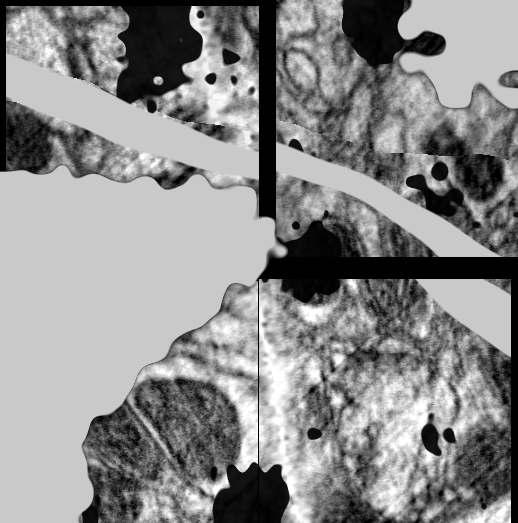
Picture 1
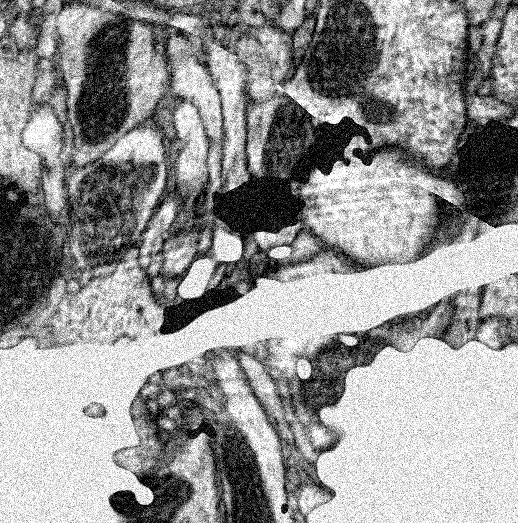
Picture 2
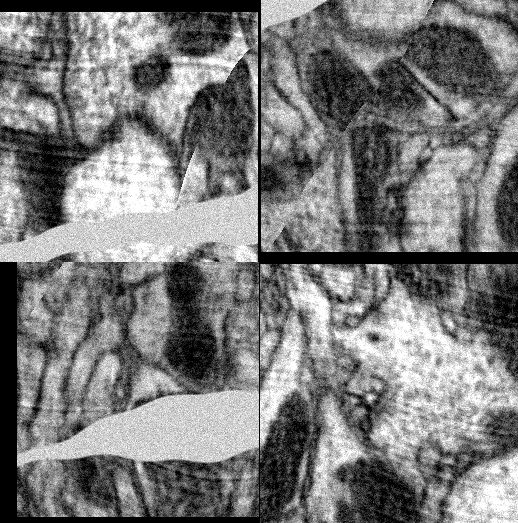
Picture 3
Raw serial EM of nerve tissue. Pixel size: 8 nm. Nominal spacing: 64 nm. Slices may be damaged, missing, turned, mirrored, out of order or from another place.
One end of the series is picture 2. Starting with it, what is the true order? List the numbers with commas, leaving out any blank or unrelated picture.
2, 3, 1

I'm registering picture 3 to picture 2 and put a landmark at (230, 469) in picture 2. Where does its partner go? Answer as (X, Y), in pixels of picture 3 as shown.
(300, 444)

